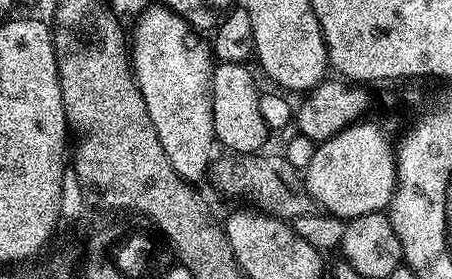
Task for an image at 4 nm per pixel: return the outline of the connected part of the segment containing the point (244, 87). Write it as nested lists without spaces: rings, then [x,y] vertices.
[[[222,62],[212,71],[212,111],[214,112],[215,141],[220,142],[236,156],[251,156],[265,149],[264,141],[270,137],[266,120],[262,120],[262,111],[258,108],[258,100],[262,93],[256,87],[256,78],[248,71],[249,67],[242,62]]]

